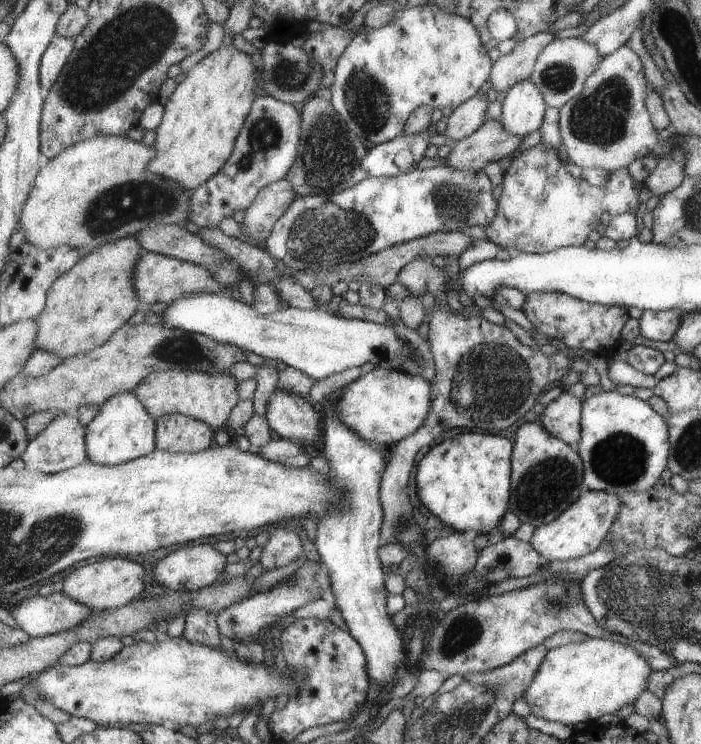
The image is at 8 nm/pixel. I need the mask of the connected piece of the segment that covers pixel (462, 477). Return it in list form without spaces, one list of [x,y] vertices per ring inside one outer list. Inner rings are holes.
[[[461,432],[441,440],[417,462],[417,494],[443,526],[455,532],[486,534],[497,528],[509,504],[511,440],[490,433]]]

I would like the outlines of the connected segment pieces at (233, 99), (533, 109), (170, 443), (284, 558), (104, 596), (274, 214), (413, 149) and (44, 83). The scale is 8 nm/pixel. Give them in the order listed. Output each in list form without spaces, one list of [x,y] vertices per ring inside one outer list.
[[[232,45],[219,46],[194,64],[167,98],[160,123],[154,128],[155,140],[152,146],[156,149],[156,155],[148,163],[149,174],[156,173],[157,176],[167,177],[181,184],[181,188],[189,188],[191,191],[209,179],[209,176],[215,175],[232,154],[236,136],[256,100],[253,91],[256,75],[257,70],[251,57]]]
[[[529,78],[508,88],[500,104],[500,124],[513,136],[521,137],[540,127],[546,109],[539,88]]]
[[[171,413],[155,420],[156,448],[170,453],[199,452],[211,445],[213,432],[205,421]]]
[[[274,528],[268,530],[268,535],[266,544],[256,552],[256,559],[263,572],[287,565],[301,557],[301,540],[293,530]]]
[[[126,557],[104,558],[71,570],[63,579],[61,592],[65,592],[80,604],[93,609],[110,609],[125,606],[143,588],[143,568]]]
[[[287,179],[269,183],[244,210],[241,234],[257,244],[264,243],[271,234],[273,223],[288,210],[295,198],[296,192]]]
[[[429,126],[419,134],[397,135],[391,140],[372,145],[365,152],[361,165],[372,177],[390,177],[409,172],[417,167],[429,145],[433,127]]]
[[[55,36],[40,56],[40,87],[49,90],[59,78],[68,56],[72,54],[74,39]]]

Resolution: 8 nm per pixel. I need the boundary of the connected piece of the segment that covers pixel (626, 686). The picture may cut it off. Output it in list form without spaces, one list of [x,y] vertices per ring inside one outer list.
[[[591,638],[582,642],[570,642],[547,651],[543,662],[529,688],[525,688],[521,696],[529,712],[535,718],[543,718],[551,722],[561,722],[572,726],[579,722],[591,724],[603,714],[614,714],[627,704],[633,704],[645,688],[645,678],[649,674],[648,661],[631,644],[621,644],[620,641]]]

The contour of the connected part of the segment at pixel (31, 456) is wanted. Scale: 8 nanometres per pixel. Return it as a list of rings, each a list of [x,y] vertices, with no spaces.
[[[57,414],[35,438],[28,441],[20,459],[24,462],[25,470],[55,474],[76,467],[79,462],[85,460],[86,440],[85,428],[77,422],[73,414]]]

